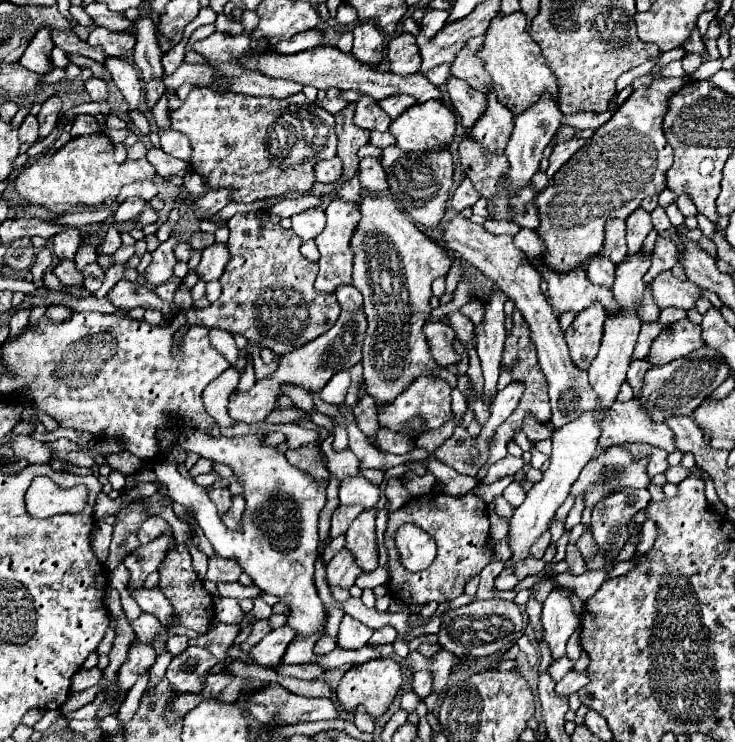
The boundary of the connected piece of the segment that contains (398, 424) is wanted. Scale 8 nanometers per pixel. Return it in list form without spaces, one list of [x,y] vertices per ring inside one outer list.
[[[442,378],[416,380],[416,384],[412,384],[412,388],[404,392],[404,396],[398,396],[388,408],[382,408],[378,412],[380,426],[390,428],[394,432],[418,436],[416,432],[404,428],[404,422],[408,422],[412,416],[420,416],[426,420],[428,430],[436,430],[452,416],[450,392],[452,388]]]

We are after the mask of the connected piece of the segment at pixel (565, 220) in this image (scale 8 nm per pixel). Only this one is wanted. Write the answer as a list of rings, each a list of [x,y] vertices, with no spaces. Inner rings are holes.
[[[656,78],[650,86],[636,88],[630,98],[614,112],[614,116],[604,126],[596,128],[590,142],[586,142],[572,156],[572,160],[560,168],[558,182],[552,180],[552,184],[536,196],[542,218],[542,224],[536,232],[548,246],[548,256],[544,256],[544,260],[548,260],[550,268],[556,268],[556,272],[568,272],[568,268],[584,266],[592,254],[598,254],[600,244],[604,244],[604,224],[608,216],[626,220],[646,196],[660,194],[666,188],[666,170],[674,162],[674,152],[664,136],[662,120],[668,110],[668,100],[684,84],[684,78]]]

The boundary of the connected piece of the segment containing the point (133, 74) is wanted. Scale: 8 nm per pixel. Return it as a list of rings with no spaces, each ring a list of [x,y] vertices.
[[[108,58],[108,62],[104,66],[110,72],[114,84],[124,94],[124,98],[128,102],[128,110],[130,112],[136,110],[140,104],[140,96],[142,96],[142,84],[140,84],[136,66],[132,62],[126,62],[124,58]]]

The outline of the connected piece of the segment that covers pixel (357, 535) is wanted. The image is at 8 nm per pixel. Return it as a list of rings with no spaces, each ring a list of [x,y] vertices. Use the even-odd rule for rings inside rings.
[[[377,508],[364,510],[348,528],[346,532],[346,546],[356,556],[356,562],[360,562],[360,568],[364,572],[372,572],[378,568],[378,556],[374,550],[376,544],[375,520]]]

